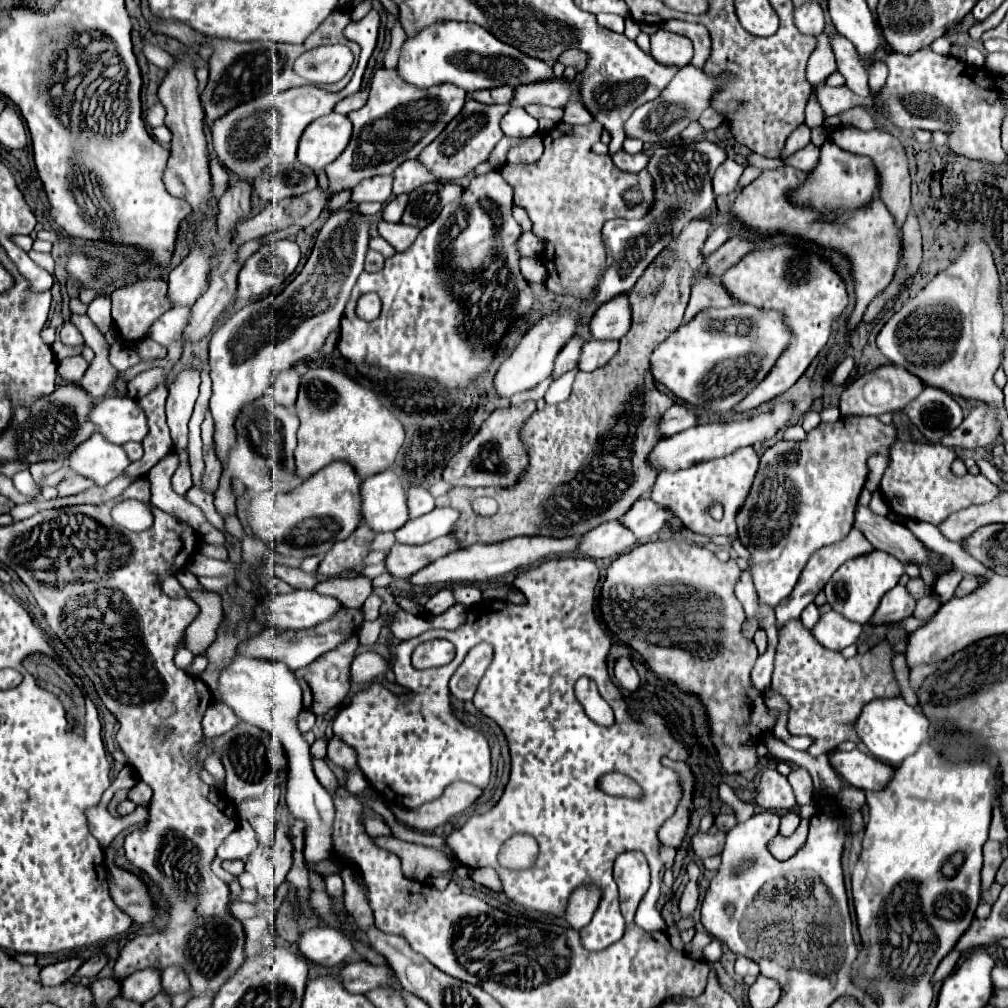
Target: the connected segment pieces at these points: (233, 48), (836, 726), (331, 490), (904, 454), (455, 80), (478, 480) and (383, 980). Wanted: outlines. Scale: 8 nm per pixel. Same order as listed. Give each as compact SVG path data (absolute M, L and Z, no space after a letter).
M332 12L332 16L328 16L328 20L324 20L324 24L320 24L320 28L316 28L316 32L312 32L308 36L306 42L302 44L280 44L280 42L236 42L236 40L224 40L224 38L216 38L214 44L214 52L210 58L210 78L208 84L204 88L204 92L200 94L200 102L202 108L206 112L206 124L212 126L218 118L226 116L230 110L234 110L236 106L254 100L262 94L270 94L274 88L274 80L286 72L286 90L294 88L294 86L304 86L304 78L296 76L292 70L294 60L304 54L310 48L316 46L324 46L324 44L348 44L350 48L360 48L354 42L344 40L342 30L344 26L350 22L350 14L346 12Z
M794 620L792 624L788 624L788 628L784 628L784 632L780 632L780 640L778 640L778 648L776 648L776 660L774 660L774 674L772 674L772 690L782 694L790 706L788 732L810 736L814 740L814 744L808 748L808 754L812 754L812 756L830 754L830 750L836 750L838 744L842 744L846 740L852 740L858 744L860 738L854 730L854 722L858 720L864 704L868 704L876 696L880 696L880 698L902 696L898 680L894 676L892 658L898 654L904 656L906 646L908 646L906 636L900 638L898 642L884 640L878 646L870 648L865 654L857 653L854 658L844 660L840 652L828 652L826 648L820 648L820 644L816 644L816 640L812 640L810 630L806 630L800 624L800 620Z
M338 460L284 496L276 496L274 492L254 494L248 500L246 510L252 534L266 540L278 554L294 558L324 556L336 542L346 540L346 536L362 522L360 484L362 478L354 466Z
M896 440L890 448L890 466L886 468L880 484L880 492L890 506L890 512L898 518L912 518L939 526L954 510L990 502L996 496L998 488L984 476L954 476L950 470L950 464L954 460L956 452L952 448L940 444L916 444Z
M436 22L416 36L408 36L400 48L398 74L416 88L432 88L438 84L454 84L468 94L498 86L520 86L552 78L552 68L536 58L524 56L520 50L500 42L488 30L474 22Z
M528 400L518 406L508 406L508 408L498 408L494 410L488 420L482 424L480 432L448 462L444 468L442 478L450 482L452 486L498 486L498 488L508 488L514 486L520 476L524 474L524 468L528 466L528 450L524 442L520 440L520 430L522 424L532 416L536 410L536 402Z
M366 960L346 964L342 968L342 980L344 988L348 988L348 992L352 994L366 994L370 990L392 986L398 982L392 968L388 968L386 964L370 964Z

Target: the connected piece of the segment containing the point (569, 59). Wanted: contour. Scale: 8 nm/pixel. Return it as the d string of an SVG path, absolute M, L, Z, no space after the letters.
M569 48L568 50L566 50L566 52L563 52L558 58L558 61L564 64L564 66L575 67L577 73L584 71L584 68L586 68L588 64L588 60L588 54L574 48Z

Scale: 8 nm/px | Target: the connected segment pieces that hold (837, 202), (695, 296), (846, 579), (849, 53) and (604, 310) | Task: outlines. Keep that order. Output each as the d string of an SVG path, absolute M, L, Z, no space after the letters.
M832 142L822 144L822 154L820 154L820 164L818 168L810 174L806 184L794 192L793 204L810 203L813 206L820 204L833 211L840 208L856 208L860 204L866 204L876 196L876 186L878 186L878 176L874 172L874 164L866 156L850 154L842 148L838 148Z
M702 274L692 286L692 296L684 314L684 324L688 324L692 316L708 308L728 308L728 306L740 306L740 304L742 302L738 302L730 292L726 292L724 284L718 278L710 274Z
M874 550L868 556L858 556L856 560L850 560L848 564L842 564L832 580L826 584L824 592L826 592L826 600L830 604L832 610L836 610L838 614L842 614L844 618L866 626L870 622L870 618L874 616L880 598L898 584L900 576L904 574L904 566L902 562L898 562L894 556Z
M832 32L832 34L828 34L828 38L830 38L832 52L836 56L836 62L838 62L838 70L846 78L846 86L852 92L856 92L858 96L868 96L868 92L870 92L868 86L869 65L866 65L868 63L856 56L852 42L848 38L844 38L842 34Z
M628 296L602 304L590 322L590 334L594 340L620 340L630 328Z

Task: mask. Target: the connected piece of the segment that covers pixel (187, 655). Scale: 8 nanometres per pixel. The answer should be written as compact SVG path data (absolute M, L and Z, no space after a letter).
M184 644L178 645L178 648L176 649L176 656L174 658L174 662L178 668L183 671L187 671L194 658L195 655L188 650Z

